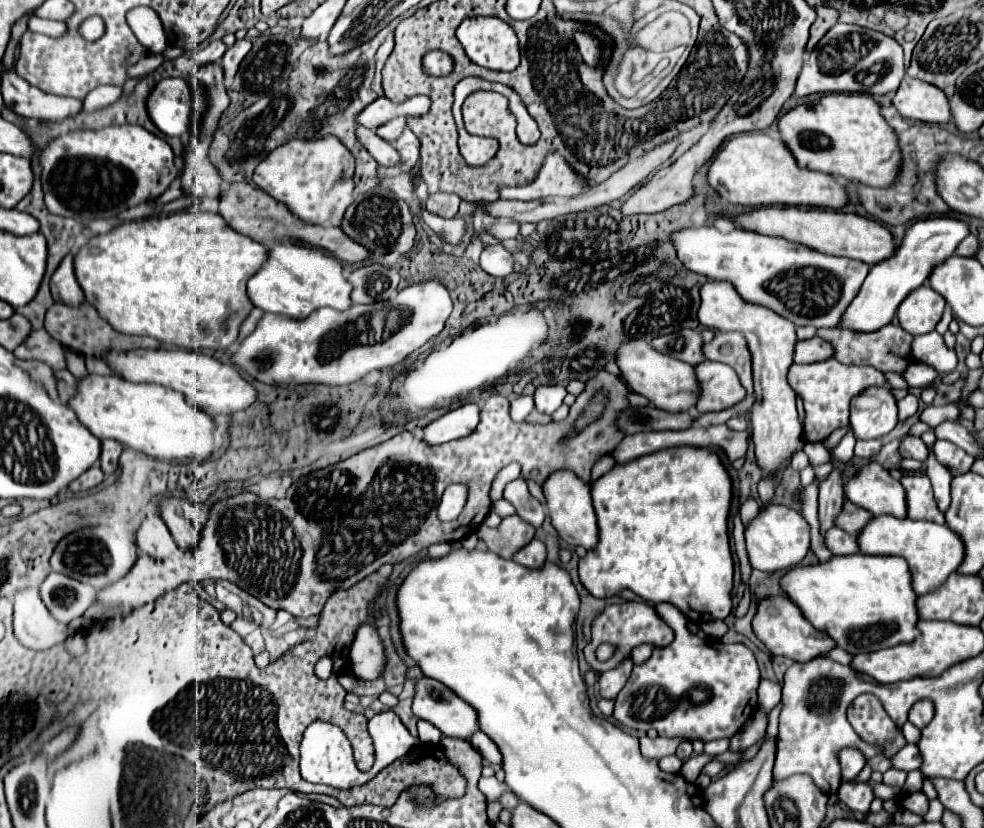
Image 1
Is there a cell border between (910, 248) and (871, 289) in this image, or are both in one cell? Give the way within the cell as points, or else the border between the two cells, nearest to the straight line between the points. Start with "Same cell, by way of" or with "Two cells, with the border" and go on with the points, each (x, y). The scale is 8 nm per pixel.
Same cell, by way of (907, 271)

